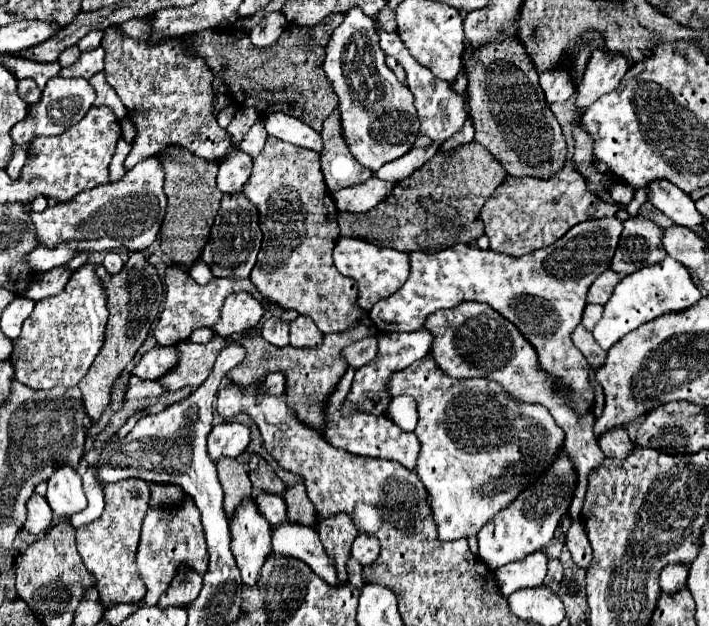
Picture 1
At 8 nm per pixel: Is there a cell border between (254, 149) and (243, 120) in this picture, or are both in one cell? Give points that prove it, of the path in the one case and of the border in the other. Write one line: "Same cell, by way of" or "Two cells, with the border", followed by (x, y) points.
Two cells, with the border (238, 148), (241, 139), (243, 139), (243, 137), (245, 136), (245, 133), (247, 133), (247, 131), (257, 121), (260, 120)

